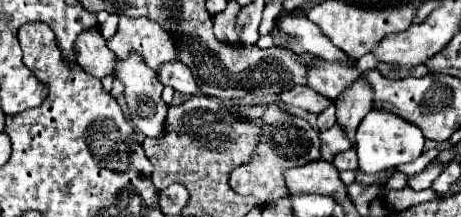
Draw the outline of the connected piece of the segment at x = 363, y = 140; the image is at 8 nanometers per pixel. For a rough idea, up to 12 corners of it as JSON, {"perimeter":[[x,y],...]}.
{"perimeter":[[373,109],[357,129],[359,167],[349,185],[415,161],[423,151],[417,125]]}

